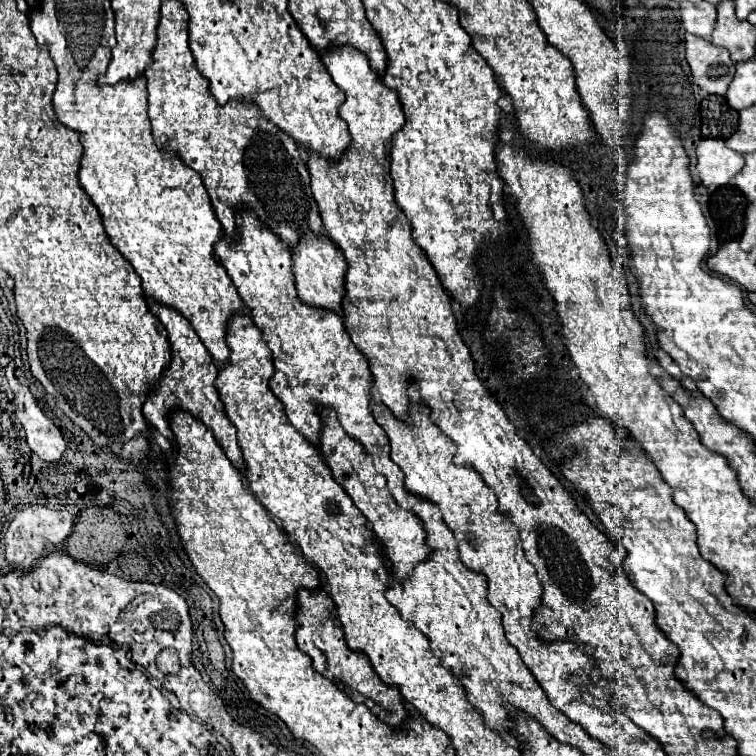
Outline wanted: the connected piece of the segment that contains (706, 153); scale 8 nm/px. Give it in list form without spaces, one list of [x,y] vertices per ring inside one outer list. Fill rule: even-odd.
[[[703,139],[697,145],[697,171],[709,189],[727,185],[743,169],[743,155],[731,151],[723,139]]]

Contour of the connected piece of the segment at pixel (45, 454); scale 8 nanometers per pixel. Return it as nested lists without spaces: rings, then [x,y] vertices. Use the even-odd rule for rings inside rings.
[[[23,389],[15,391],[15,415],[19,417],[29,449],[43,461],[59,461],[67,441],[63,439],[59,427],[39,409],[35,397]]]

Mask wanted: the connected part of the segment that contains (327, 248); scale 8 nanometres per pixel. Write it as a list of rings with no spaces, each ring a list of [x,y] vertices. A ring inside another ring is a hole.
[[[327,237],[303,239],[303,247],[299,247],[299,251],[293,251],[293,273],[295,273],[295,287],[303,303],[343,315],[341,301],[345,297],[347,263],[343,259],[343,253],[335,245],[331,245]]]

